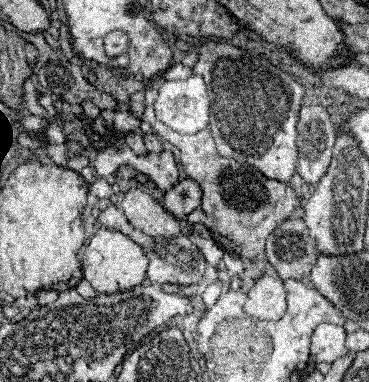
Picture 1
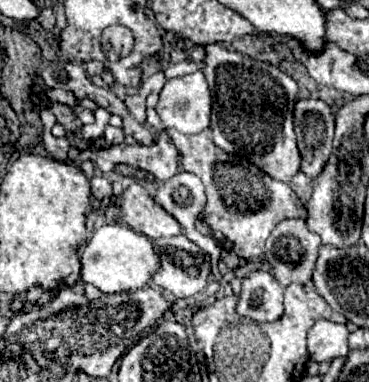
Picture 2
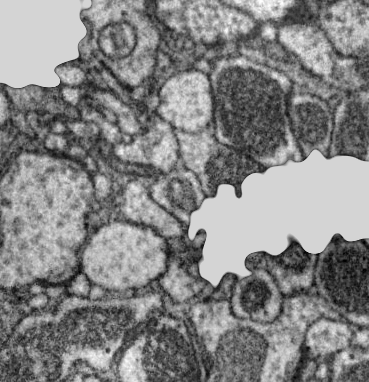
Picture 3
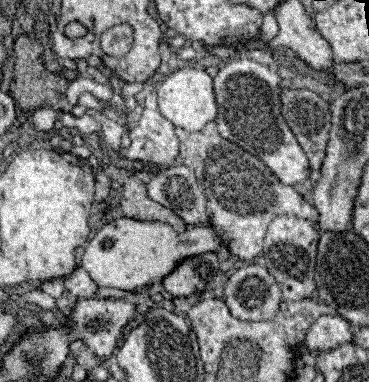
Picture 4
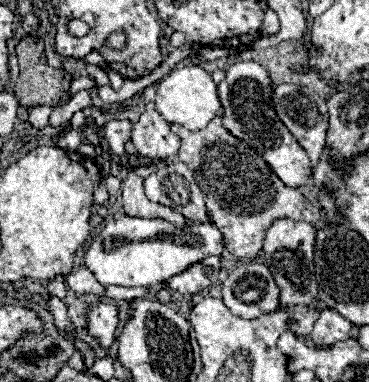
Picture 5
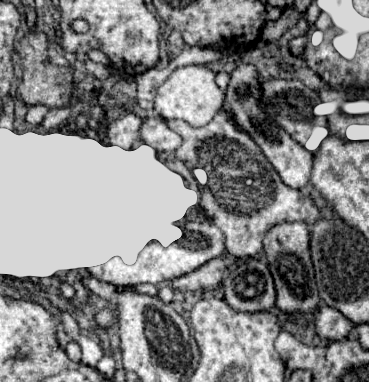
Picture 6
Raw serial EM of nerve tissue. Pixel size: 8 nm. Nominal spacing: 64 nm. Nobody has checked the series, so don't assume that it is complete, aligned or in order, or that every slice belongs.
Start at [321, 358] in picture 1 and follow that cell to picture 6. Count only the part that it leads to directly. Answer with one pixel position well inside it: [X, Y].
[332, 325]

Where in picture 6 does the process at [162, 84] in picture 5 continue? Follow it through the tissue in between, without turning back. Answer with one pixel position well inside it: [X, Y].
[191, 94]

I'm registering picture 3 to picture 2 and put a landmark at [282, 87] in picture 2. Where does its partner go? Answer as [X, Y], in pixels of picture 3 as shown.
[282, 87]

